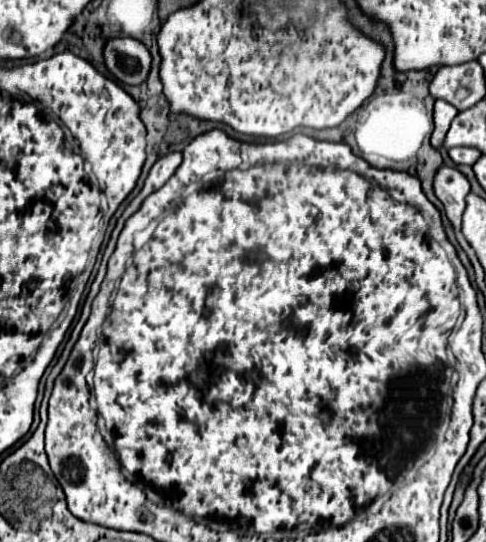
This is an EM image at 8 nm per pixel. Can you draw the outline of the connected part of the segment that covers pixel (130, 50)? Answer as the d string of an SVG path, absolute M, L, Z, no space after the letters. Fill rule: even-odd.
M109 38L103 58L107 70L123 84L141 84L151 68L149 50L135 38Z

